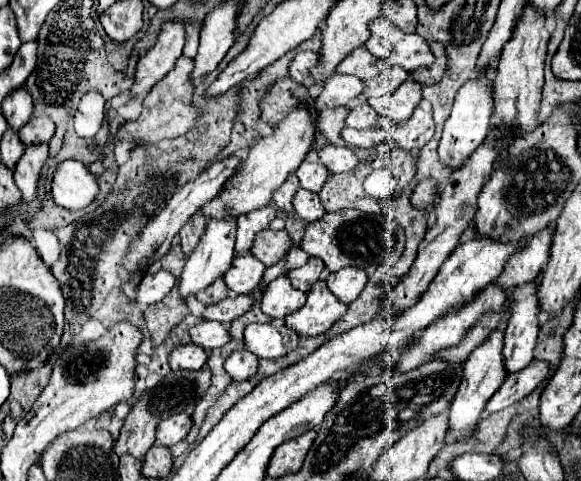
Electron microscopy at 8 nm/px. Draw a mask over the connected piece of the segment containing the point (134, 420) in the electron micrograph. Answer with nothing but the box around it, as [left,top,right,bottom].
[114,366,210,464]

